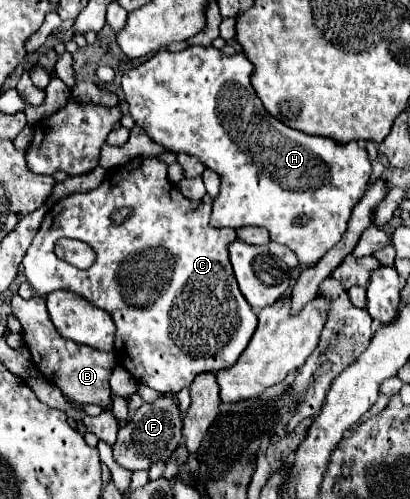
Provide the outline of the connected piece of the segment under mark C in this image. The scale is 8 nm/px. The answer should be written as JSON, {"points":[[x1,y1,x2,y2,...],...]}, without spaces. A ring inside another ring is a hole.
{"points":[[134,157,126,165,110,169,98,189,72,193,50,207,22,261,24,275,40,297,46,297,56,289,70,289,88,299,94,307,108,311,116,325,114,355,118,365,138,383,148,385,158,393,178,393,180,389,190,387,198,373,216,373,234,365,258,325,256,313,238,289,228,259,228,245,236,239,236,231,212,227,211,210,212,204,194,203,180,195,176,185,168,181,168,165,164,161,158,157],[122,207,128,207,130,213,122,225,114,225,112,213],[60,237,88,243,96,251,94,265,84,271,58,259,54,243]]}

